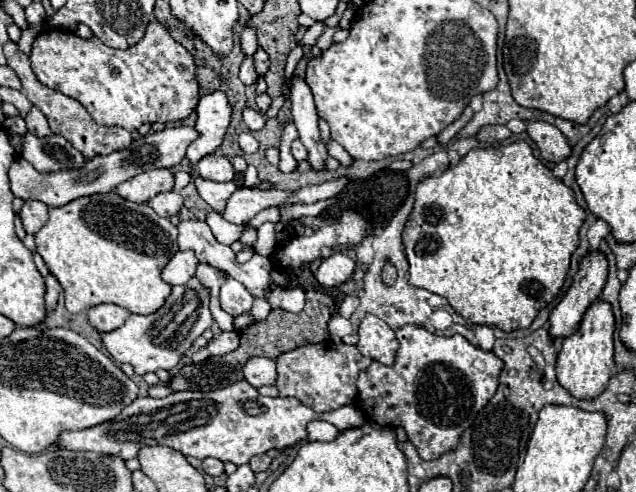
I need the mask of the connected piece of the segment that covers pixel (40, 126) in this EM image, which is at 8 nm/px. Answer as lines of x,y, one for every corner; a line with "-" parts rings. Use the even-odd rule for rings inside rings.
32,107
32,109
28,111
28,115
26,115
24,121
26,121
28,131
32,131
32,133
36,133
36,135
40,135
40,137
48,137
48,135
52,133
46,115
44,115
38,107

